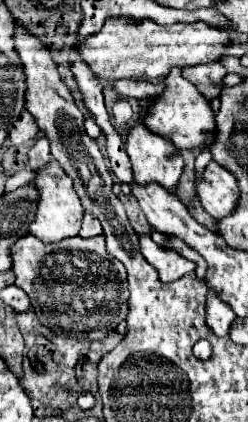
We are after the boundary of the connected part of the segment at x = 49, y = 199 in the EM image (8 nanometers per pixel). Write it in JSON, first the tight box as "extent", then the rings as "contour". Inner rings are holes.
{"extent":[29,161,83,243],"contour":[[[51,161],[47,165],[47,169],[41,169],[37,171],[33,183],[39,187],[41,191],[41,201],[37,203],[37,217],[35,217],[35,223],[29,225],[31,233],[35,237],[39,237],[43,243],[57,243],[61,239],[67,239],[67,237],[75,237],[79,235],[79,229],[81,229],[81,221],[83,221],[83,207],[81,207],[81,201],[79,201],[79,195],[75,193],[73,189],[73,181],[71,177],[63,171],[63,167],[59,167],[59,163]]]}

